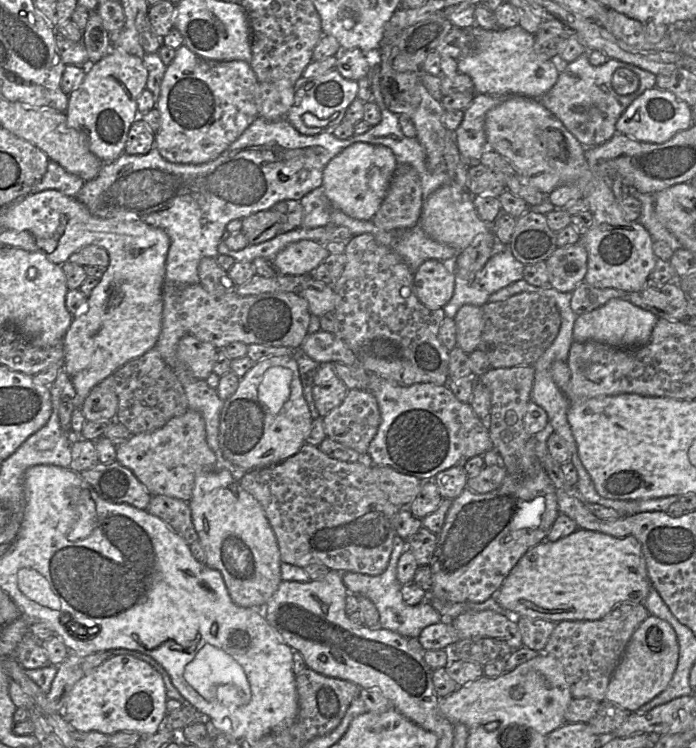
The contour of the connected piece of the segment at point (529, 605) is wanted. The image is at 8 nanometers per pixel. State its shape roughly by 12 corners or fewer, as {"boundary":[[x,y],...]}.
{"boundary":[[633,535],[530,548],[496,593],[513,617],[598,620],[652,587]]}

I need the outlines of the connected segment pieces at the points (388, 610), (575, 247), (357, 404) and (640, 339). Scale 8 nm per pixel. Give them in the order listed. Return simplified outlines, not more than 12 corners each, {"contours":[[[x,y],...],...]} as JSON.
{"contours":[[[395,535],[386,570],[341,572],[348,593],[379,612],[379,627],[406,638],[441,622],[426,599],[408,605],[397,566],[407,540]],[[580,243],[557,247],[546,260],[549,285],[572,292],[587,272]],[[348,389],[326,437],[363,459],[380,422],[375,396]],[[614,298],[577,316],[573,341],[646,344],[658,317]]]}

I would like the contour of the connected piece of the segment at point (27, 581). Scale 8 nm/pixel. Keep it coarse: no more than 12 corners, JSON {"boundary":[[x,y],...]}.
{"boundary":[[31,568],[19,569],[21,592],[42,606],[59,609],[46,578]]}

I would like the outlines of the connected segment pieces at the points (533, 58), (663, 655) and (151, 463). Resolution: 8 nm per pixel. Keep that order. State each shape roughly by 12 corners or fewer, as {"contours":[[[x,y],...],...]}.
{"contours":[[[475,24],[458,61],[476,94],[537,98],[557,82],[534,35]],[[649,615],[632,634],[605,700],[632,713],[666,689],[677,636]],[[190,408],[116,446],[152,496],[187,502],[218,469]]]}

